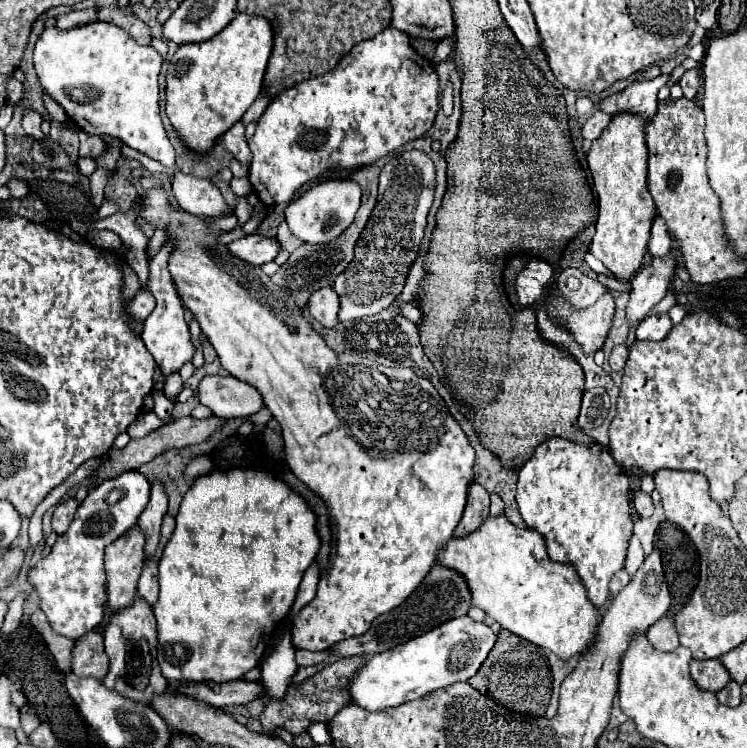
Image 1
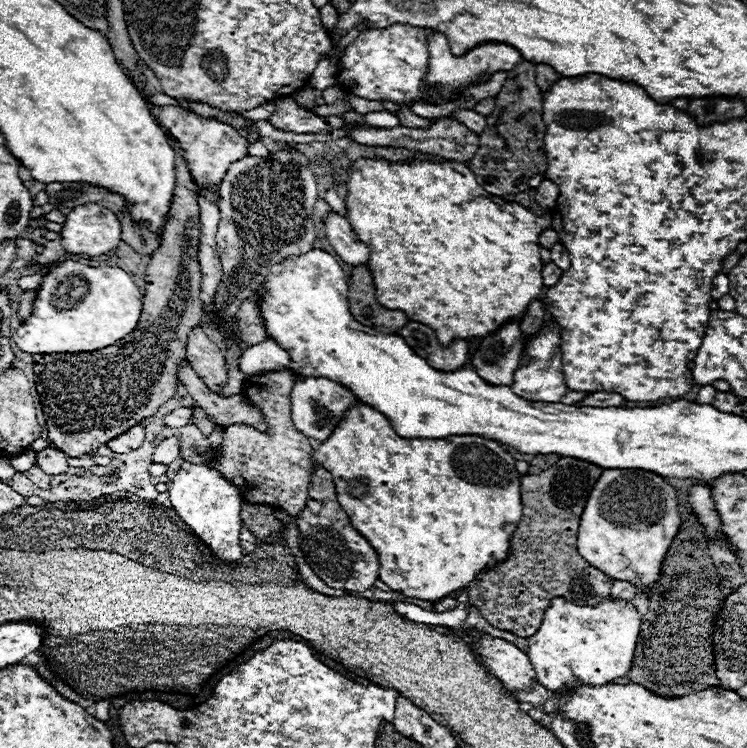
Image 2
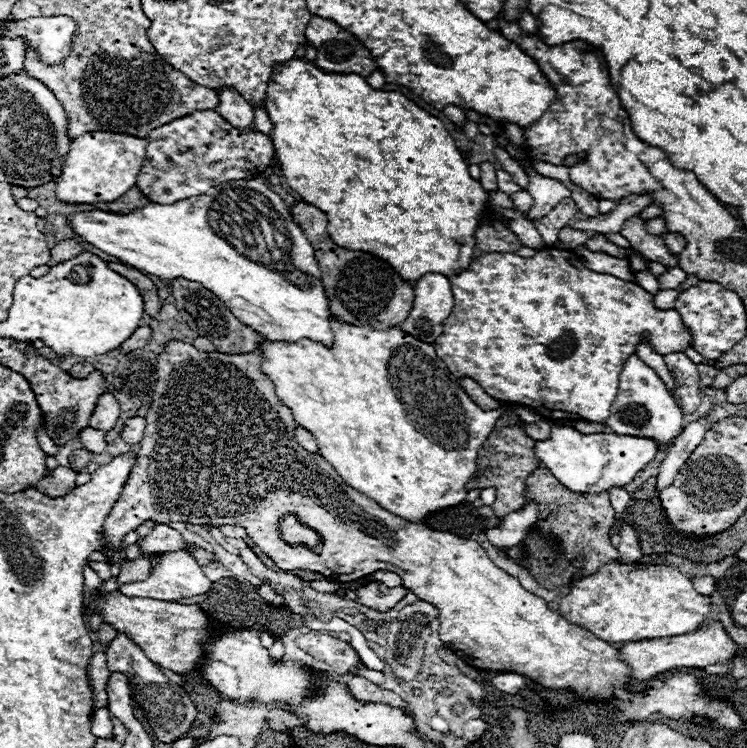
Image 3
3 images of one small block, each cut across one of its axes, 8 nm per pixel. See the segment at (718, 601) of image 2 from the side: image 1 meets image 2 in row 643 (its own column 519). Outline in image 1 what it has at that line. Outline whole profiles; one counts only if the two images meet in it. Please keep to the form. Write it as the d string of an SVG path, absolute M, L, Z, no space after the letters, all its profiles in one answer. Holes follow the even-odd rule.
M485 616L484 623L498 634L498 640L490 652L490 656L484 660L482 668L472 676L468 682L482 694L490 696L492 700L506 704L510 710L518 710L520 714L534 714L544 716L546 708L550 706L550 700L554 700L554 688L560 688L562 680L570 674L566 672L564 660L558 660L550 650L538 648L520 636L501 630L500 624L489 616Z

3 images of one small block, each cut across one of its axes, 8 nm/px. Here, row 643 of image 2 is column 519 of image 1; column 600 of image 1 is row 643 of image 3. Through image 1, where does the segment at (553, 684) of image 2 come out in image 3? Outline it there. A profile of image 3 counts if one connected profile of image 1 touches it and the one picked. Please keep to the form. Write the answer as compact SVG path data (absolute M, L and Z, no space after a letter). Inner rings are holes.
M610 562L598 568L596 574L586 576L584 580L576 582L570 594L560 600L560 614L568 622L582 626L590 630L596 638L604 642L612 642L612 644L632 642L632 640L650 640L662 634L682 636L682 634L696 632L706 622L710 610L712 610L712 596L698 594L692 582L684 574L680 574L676 568L658 566L658 564L642 564L642 562L632 562L632 564Z

